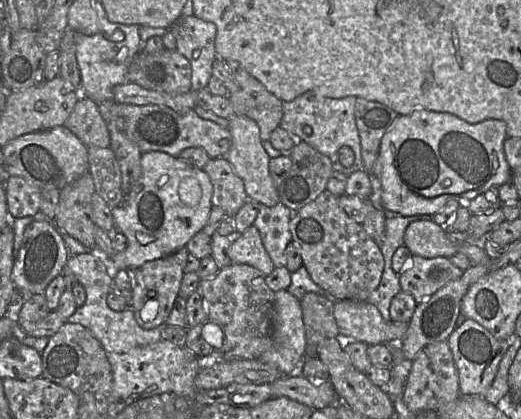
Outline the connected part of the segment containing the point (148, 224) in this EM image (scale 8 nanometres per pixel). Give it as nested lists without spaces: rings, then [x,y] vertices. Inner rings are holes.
[[[150,151],[142,153],[141,169],[140,178],[131,187],[125,200],[111,210],[116,229],[127,238],[125,250],[109,257],[102,255],[105,266],[112,272],[134,269],[186,246],[187,242],[204,228],[213,207],[213,185],[209,175],[189,161],[162,151]],[[184,177],[197,179],[202,190],[199,202],[193,206],[183,203],[178,194],[179,182]]]

